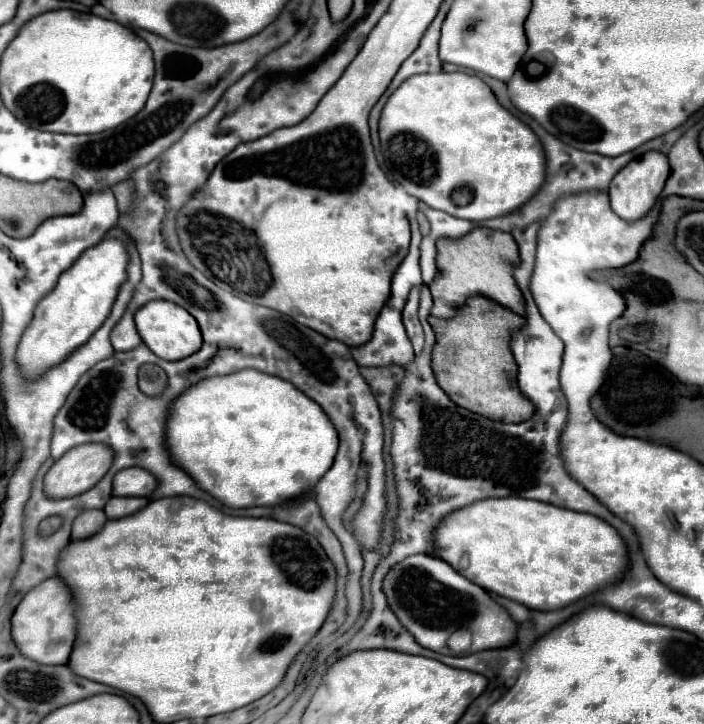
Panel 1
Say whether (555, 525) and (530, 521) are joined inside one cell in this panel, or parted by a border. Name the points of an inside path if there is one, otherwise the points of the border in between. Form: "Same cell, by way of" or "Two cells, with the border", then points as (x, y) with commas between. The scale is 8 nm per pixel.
Same cell, by way of (540, 526)

